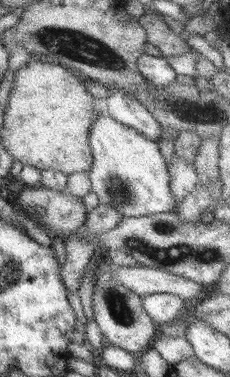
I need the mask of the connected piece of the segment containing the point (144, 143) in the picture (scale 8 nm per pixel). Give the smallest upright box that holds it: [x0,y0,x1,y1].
[89,114,177,217]

